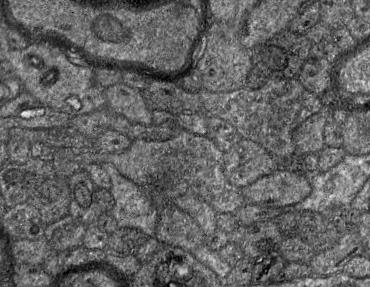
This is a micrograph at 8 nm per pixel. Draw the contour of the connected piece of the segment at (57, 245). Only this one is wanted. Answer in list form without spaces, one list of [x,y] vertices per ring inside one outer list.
[[[69,214],[47,224],[44,237],[53,252],[61,252],[82,245],[87,226],[75,220]]]

